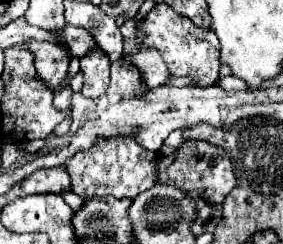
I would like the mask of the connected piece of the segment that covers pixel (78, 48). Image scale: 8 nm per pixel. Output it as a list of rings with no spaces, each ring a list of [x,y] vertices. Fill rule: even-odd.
[[[66,26],[62,32],[60,32],[60,40],[68,44],[68,48],[72,50],[72,54],[76,58],[84,56],[86,52],[90,52],[90,48],[96,48],[96,42],[94,38],[82,30],[82,28],[76,28],[76,26]]]

